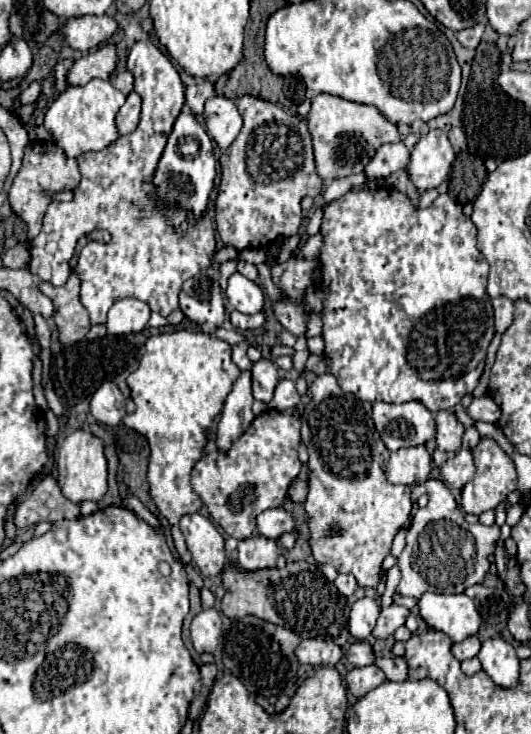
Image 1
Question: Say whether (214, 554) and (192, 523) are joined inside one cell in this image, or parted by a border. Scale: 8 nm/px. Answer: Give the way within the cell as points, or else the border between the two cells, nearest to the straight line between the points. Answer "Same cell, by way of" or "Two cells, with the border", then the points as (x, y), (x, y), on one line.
Same cell, by way of (213, 554)

